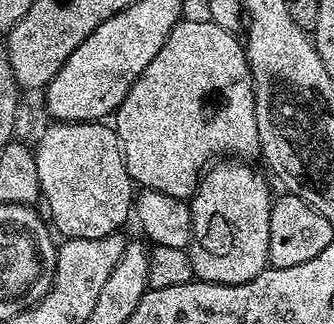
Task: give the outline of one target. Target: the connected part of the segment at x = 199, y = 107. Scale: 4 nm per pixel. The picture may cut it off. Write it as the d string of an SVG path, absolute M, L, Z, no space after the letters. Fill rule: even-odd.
M208 18L178 20L167 42L163 42L163 50L151 58L151 66L139 74L127 98L123 98L117 107L116 120L115 131L121 143L121 153L134 185L142 189L154 188L188 201L197 191L197 182L208 156L228 154L233 158L253 158L249 156L256 157L261 151L256 132L253 79L244 43L234 33L223 30L223 26L215 26L215 22Z

